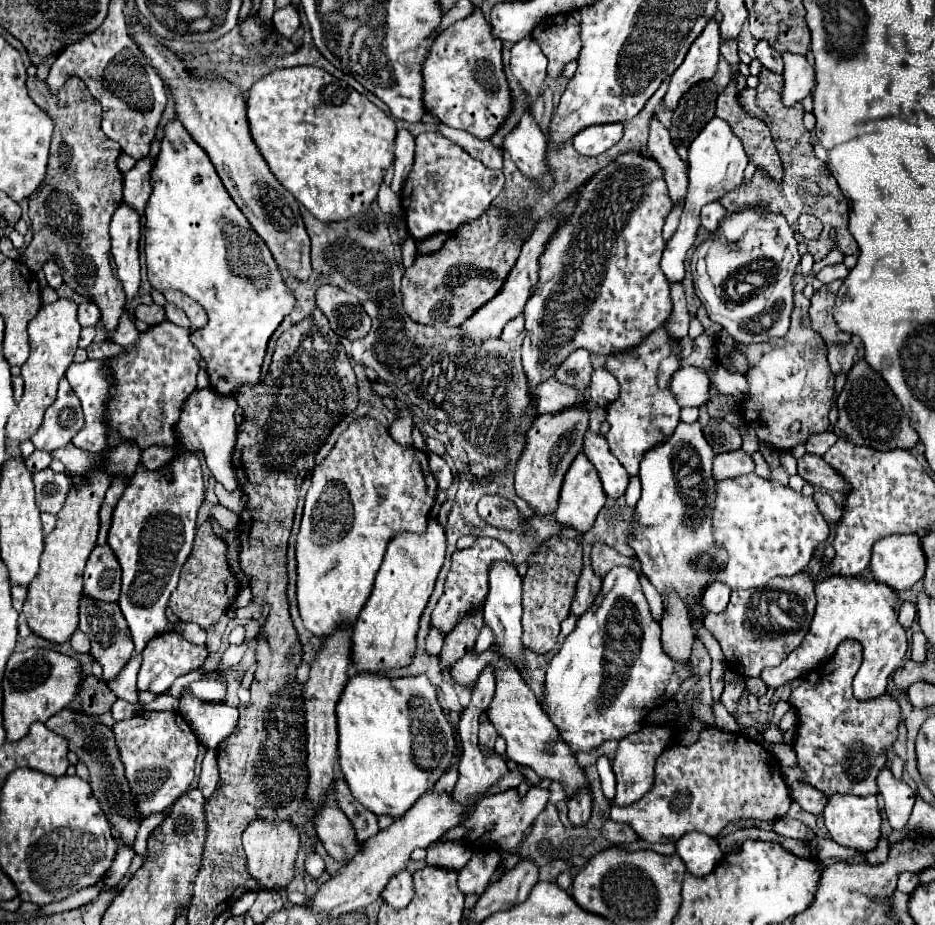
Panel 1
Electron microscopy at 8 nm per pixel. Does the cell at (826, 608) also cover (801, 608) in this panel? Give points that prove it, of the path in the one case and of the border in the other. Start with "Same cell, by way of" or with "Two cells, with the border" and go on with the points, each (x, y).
Two cells, with the border (760, 676), (763, 670), (774, 668), (781, 664), (793, 650), (796, 650), (803, 643), (814, 618), (816, 608), (814, 587), (816, 581)

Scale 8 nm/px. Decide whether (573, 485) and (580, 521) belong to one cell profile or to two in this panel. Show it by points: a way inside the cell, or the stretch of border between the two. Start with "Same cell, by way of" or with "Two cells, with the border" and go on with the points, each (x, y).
Same cell, by way of (576, 514)

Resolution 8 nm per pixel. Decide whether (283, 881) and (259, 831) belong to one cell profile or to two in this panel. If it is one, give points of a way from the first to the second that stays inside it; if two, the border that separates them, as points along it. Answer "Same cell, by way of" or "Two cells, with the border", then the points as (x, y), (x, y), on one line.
Same cell, by way of (269, 856)

